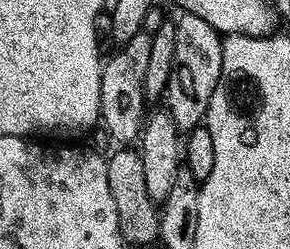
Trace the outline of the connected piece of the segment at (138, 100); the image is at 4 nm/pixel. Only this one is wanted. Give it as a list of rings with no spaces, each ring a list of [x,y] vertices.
[[[141,31],[128,41],[120,43],[118,47],[106,57],[101,74],[101,98],[99,99],[99,115],[102,127],[107,127],[107,132],[116,140],[116,145],[131,146],[138,141],[145,119],[143,104],[145,105],[145,70],[149,66],[149,50],[151,49],[151,36]]]

